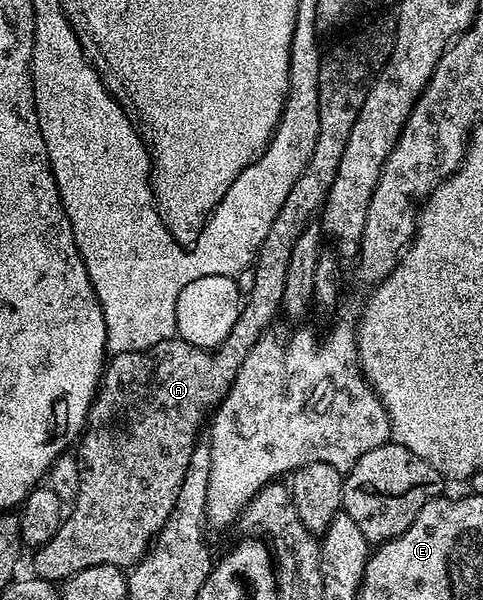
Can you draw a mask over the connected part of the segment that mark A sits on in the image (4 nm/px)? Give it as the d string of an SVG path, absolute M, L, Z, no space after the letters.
M396 16L373 17L366 25L359 26L354 33L347 34L342 41L324 50L319 71L319 131L315 151L311 151L307 167L303 167L299 179L295 179L291 191L287 191L287 199L283 207L279 207L279 215L275 215L275 223L271 223L271 231L267 231L267 239L263 239L259 247L257 260L251 269L253 286L249 293L247 289L241 314L225 341L217 348L208 350L192 346L175 336L143 351L115 353L108 358L101 384L97 387L97 396L93 398L89 417L79 438L81 446L75 449L77 463L81 466L77 500L72 502L70 509L73 510L70 513L68 510L59 528L48 534L49 542L33 557L32 572L41 580L64 583L79 571L100 565L132 567L148 553L157 532L173 516L173 505L183 487L185 472L199 443L200 437L197 436L200 433L202 436L207 414L221 404L235 375L239 375L239 367L243 367L243 359L247 359L247 351L251 351L251 347L255 347L257 340L272 326L269 324L273 316L281 313L283 283L287 283L291 247L295 247L295 239L299 239L303 227L307 227L324 206L331 183L335 183L335 171L339 171L339 159L343 159L343 147L347 147L351 127L355 127L355 119L359 119L359 107L363 107L363 99L367 99L367 91L371 91L379 71L383 71L395 47L396 34Z

